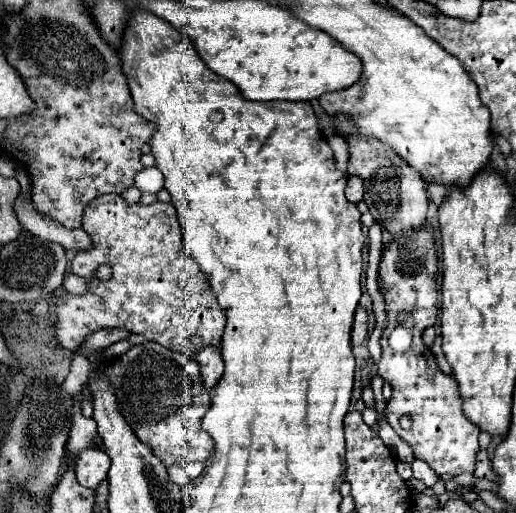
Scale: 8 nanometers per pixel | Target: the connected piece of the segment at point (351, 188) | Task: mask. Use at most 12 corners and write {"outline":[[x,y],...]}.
{"outline":[[349,177],[345,197],[351,203],[363,199],[363,179]]}

